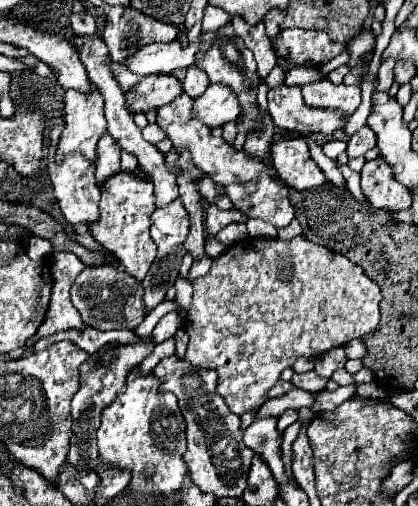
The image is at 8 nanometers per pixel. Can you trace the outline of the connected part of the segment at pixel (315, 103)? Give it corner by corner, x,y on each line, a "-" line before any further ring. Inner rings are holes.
315,80
311,84
301,86
303,100
311,108
339,108
345,116
351,116
361,104
361,88
333,84
331,80

